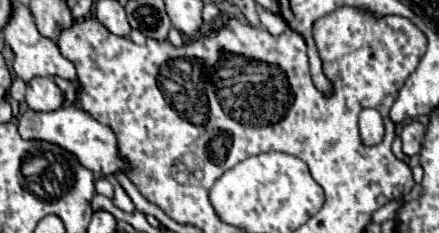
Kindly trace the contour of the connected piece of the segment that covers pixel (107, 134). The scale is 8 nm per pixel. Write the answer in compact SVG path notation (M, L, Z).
M75 105L59 107L57 111L49 111L49 113L39 113L31 109L25 111L19 117L19 135L23 139L41 139L59 145L61 149L73 153L79 159L79 163L93 173L113 175L115 171L125 169L125 161L121 161L117 155L117 141L113 131L107 125L97 123L89 113L85 113Z

